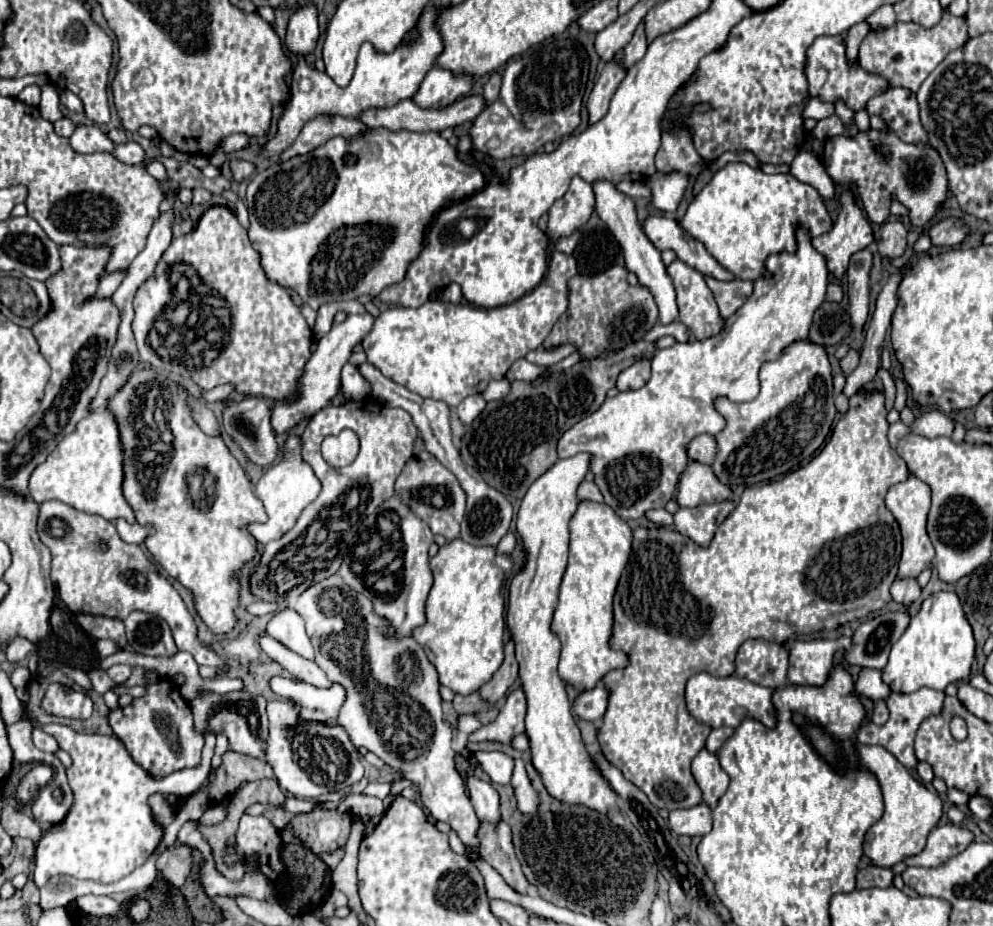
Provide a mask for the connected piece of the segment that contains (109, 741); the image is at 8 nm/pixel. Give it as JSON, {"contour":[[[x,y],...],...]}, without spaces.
{"contour":[[[17,687],[17,697],[25,707],[25,715],[33,727],[49,733],[63,751],[73,759],[73,765],[67,769],[69,787],[73,791],[73,805],[59,825],[51,825],[37,845],[37,865],[33,871],[33,881],[37,887],[43,887],[49,877],[65,873],[77,879],[91,879],[101,885],[117,883],[129,875],[135,867],[143,865],[163,837],[163,827],[155,823],[153,809],[149,807],[149,795],[155,791],[163,794],[177,794],[187,798],[205,781],[211,769],[211,757],[215,749],[213,731],[205,731],[205,747],[201,763],[193,769],[181,769],[167,777],[153,779],[145,769],[141,769],[133,757],[127,753],[119,737],[107,735],[83,735],[65,725],[43,725],[27,709],[29,693],[27,687]]]}

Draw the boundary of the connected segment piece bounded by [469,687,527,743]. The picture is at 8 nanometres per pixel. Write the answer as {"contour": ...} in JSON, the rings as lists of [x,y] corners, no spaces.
{"contour":[[[519,687],[519,689],[515,689],[507,695],[507,703],[499,711],[499,717],[493,723],[489,723],[489,725],[481,727],[479,731],[471,733],[469,741],[471,743],[479,743],[479,741],[509,743],[513,735],[525,731],[525,725],[523,725],[525,711],[527,711],[527,699],[525,699],[523,689]]]}

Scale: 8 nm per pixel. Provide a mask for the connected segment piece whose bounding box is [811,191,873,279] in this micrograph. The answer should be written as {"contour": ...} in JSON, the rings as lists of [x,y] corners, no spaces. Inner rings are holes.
{"contour":[[[849,191],[841,195],[841,213],[833,229],[819,237],[813,237],[811,243],[825,257],[827,269],[835,279],[841,279],[845,275],[853,253],[873,243],[871,223],[853,203],[853,195]]]}

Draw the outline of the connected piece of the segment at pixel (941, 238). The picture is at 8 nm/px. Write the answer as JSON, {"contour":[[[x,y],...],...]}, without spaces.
{"contour":[[[947,219],[947,221],[935,223],[927,235],[933,247],[955,247],[965,237],[965,225],[959,219]]]}

